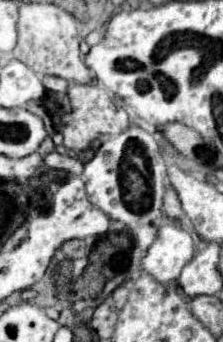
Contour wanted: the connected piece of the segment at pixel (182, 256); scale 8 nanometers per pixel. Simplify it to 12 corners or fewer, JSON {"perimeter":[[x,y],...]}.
{"perimeter":[[168,223],[142,259],[158,283],[176,283],[194,257],[188,231]]}

